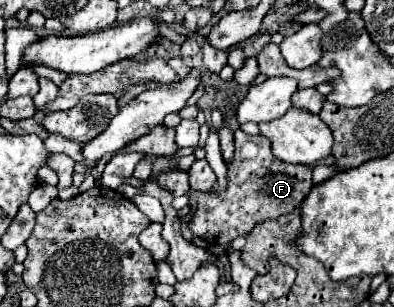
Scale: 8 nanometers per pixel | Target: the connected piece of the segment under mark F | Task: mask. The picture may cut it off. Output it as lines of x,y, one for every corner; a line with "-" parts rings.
242,129
234,131
234,161
228,165
228,185
222,193
202,191
196,193
198,207
188,221
194,237
210,245
228,245
236,237
244,237
256,223
276,219
292,213
312,189
312,169
306,165
290,165
272,155
270,141
262,135
246,135

